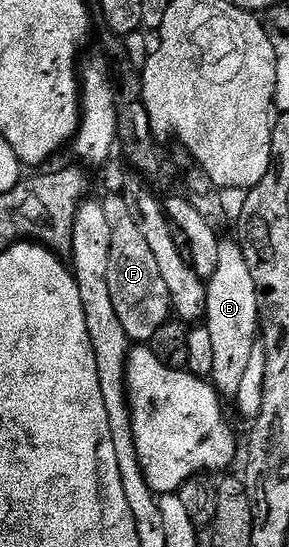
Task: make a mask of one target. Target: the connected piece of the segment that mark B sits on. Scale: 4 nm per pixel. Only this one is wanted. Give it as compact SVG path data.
M233 240L222 241L219 248L219 264L215 264L215 272L207 279L207 300L203 319L207 332L211 332L211 344L215 348L215 368L211 375L211 385L222 399L236 399L239 384L242 383L247 363L250 362L251 352L259 346L260 317L255 280L251 280L251 268L247 268L247 260L243 256L240 245Z

